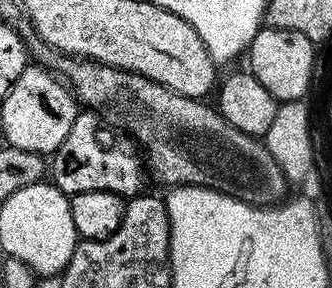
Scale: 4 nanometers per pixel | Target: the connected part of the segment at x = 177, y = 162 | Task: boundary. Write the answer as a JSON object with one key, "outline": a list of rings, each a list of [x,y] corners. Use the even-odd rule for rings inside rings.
{"outline":[[[29,25],[22,26],[20,32],[21,38],[28,41],[30,52],[34,56],[42,54],[40,62],[51,64],[52,70],[63,76],[73,98],[82,108],[98,113],[106,111],[125,130],[122,132],[136,140],[143,152],[148,174],[166,183],[166,188],[210,187],[212,191],[222,191],[245,203],[261,205],[266,202],[265,163],[273,163],[271,153],[258,136],[235,129],[235,125],[223,118],[216,106],[209,104],[208,107],[208,102],[180,95],[123,68],[54,54],[34,37],[34,30]]]}

